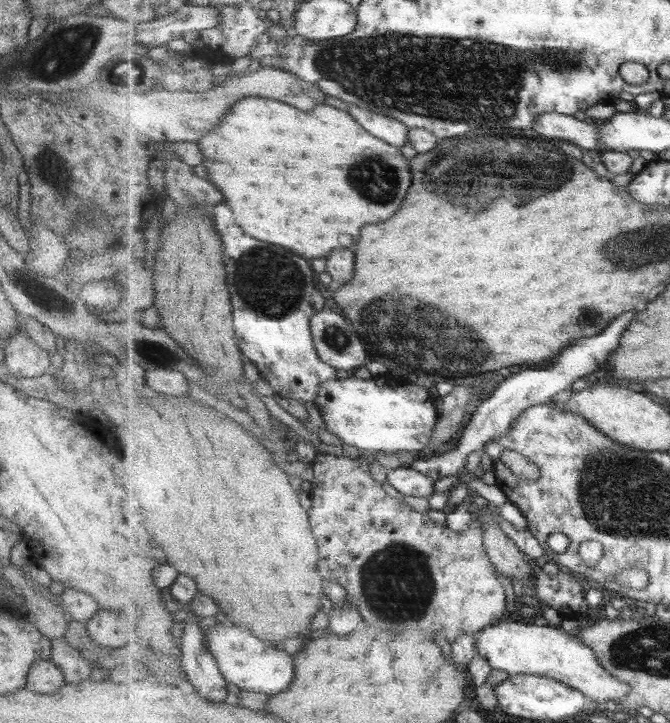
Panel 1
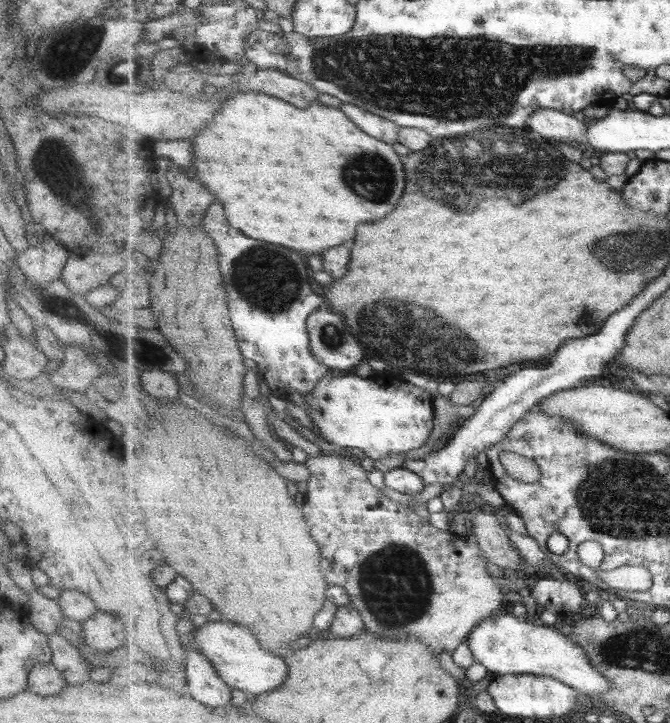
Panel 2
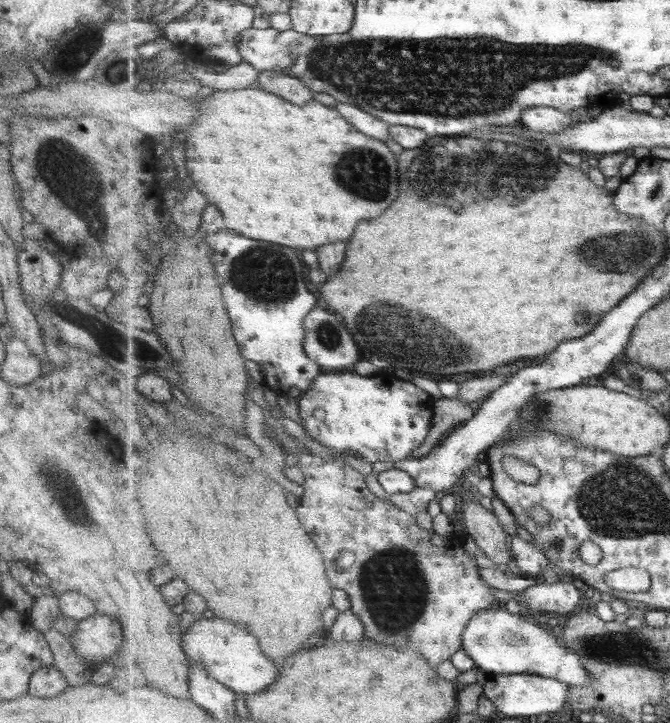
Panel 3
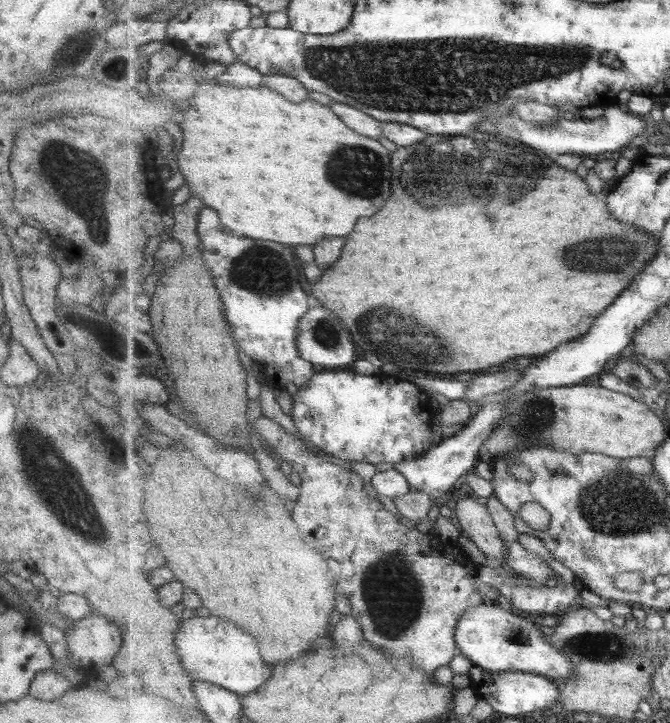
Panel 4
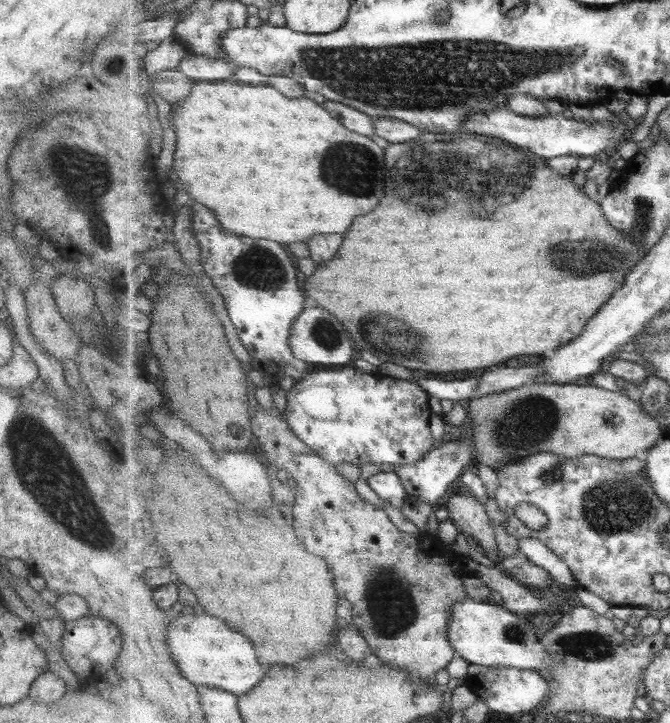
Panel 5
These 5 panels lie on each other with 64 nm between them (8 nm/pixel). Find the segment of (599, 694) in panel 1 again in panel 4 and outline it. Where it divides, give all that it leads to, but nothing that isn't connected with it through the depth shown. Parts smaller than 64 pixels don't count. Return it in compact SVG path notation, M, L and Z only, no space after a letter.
M495 603L471 606L461 614L456 639L457 647L473 661L474 666L479 665L491 672L533 672L548 679L571 678L575 672L573 661L551 644L538 625Z

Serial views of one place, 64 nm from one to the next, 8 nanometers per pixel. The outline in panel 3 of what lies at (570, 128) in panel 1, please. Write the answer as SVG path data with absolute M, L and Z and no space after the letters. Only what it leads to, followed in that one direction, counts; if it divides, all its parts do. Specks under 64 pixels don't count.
M549 106L527 108L527 110L523 111L521 120L533 132L547 132L547 134L565 132L576 121L568 113L561 112L561 110Z

